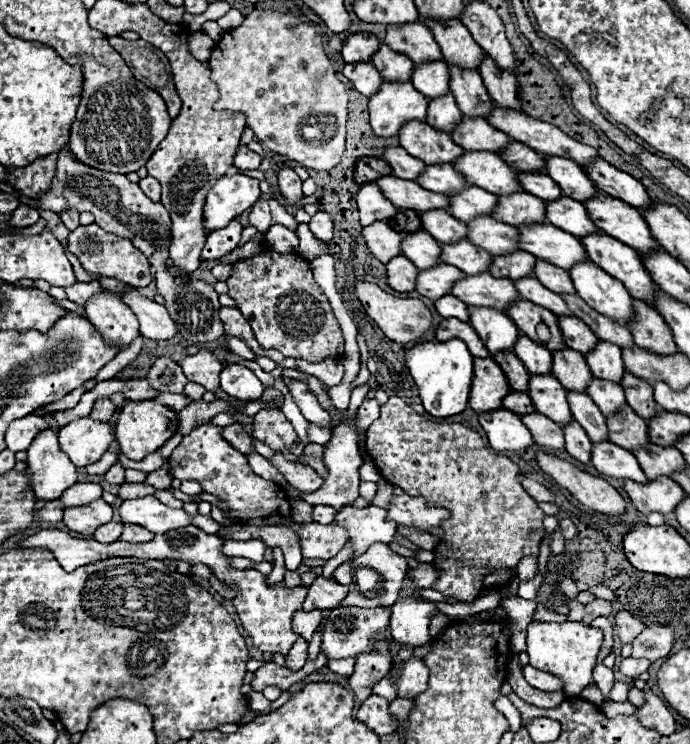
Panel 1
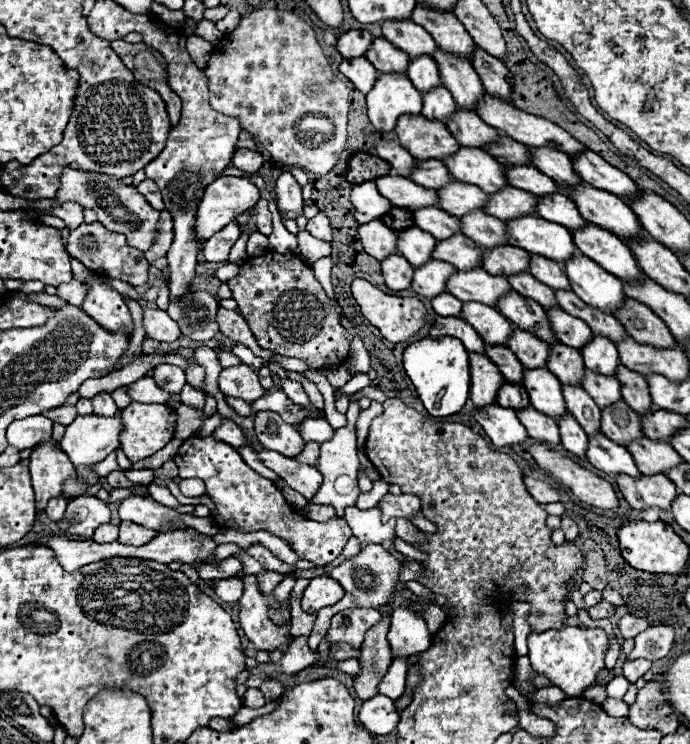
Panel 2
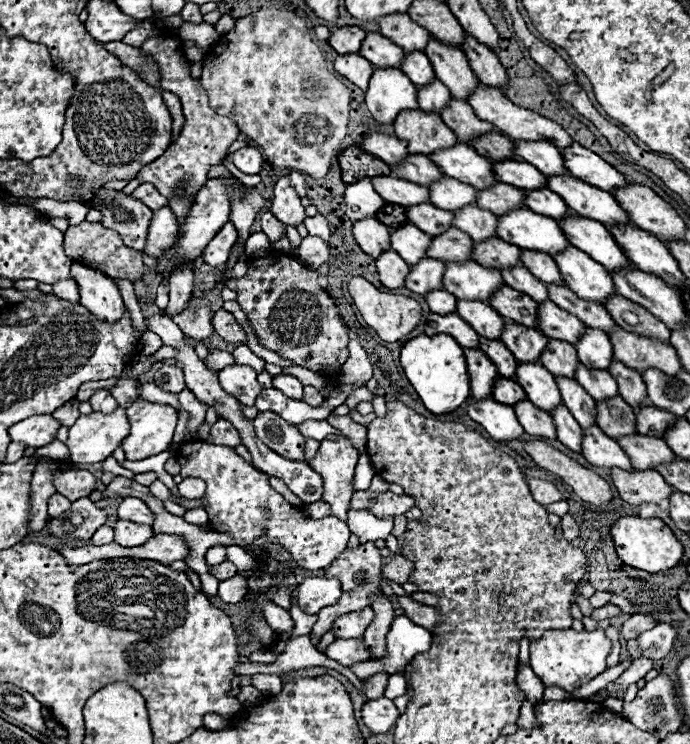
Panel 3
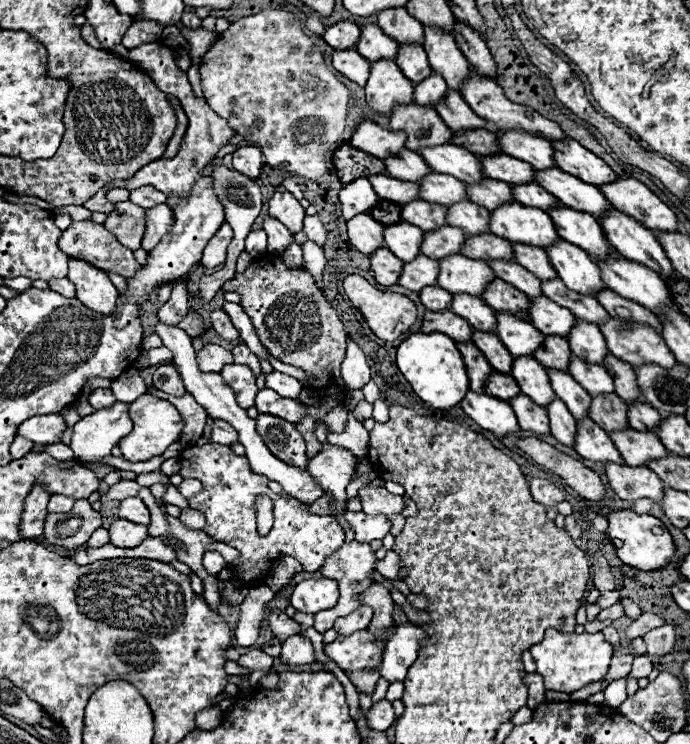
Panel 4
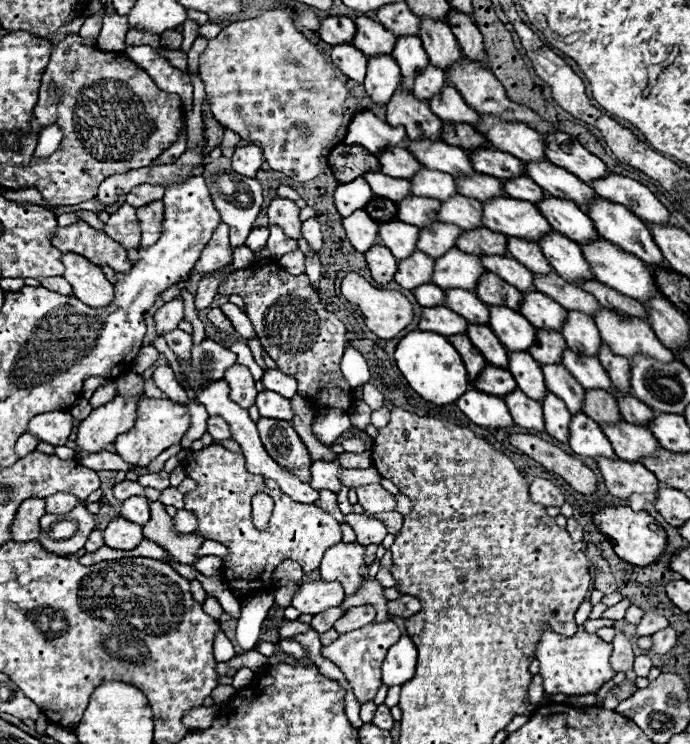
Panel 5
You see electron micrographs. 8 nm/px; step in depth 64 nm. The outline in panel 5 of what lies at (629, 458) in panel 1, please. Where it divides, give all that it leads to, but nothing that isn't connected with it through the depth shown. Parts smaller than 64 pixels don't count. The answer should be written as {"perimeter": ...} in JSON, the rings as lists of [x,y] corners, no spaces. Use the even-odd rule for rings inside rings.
{"perimeter":[[[574,414],[570,422],[570,434],[568,434],[570,448],[580,456],[616,456],[608,438],[602,434],[596,422],[588,418],[586,414]]]}

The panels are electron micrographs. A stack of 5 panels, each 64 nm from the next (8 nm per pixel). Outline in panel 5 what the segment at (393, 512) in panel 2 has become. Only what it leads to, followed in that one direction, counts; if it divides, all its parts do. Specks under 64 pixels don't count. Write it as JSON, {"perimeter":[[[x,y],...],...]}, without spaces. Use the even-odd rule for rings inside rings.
{"perimeter":[[[380,484],[358,486],[356,496],[358,496],[358,504],[362,504],[362,508],[366,512],[376,514],[376,512],[384,512],[384,510],[396,510],[394,496],[390,492],[386,492]]]}

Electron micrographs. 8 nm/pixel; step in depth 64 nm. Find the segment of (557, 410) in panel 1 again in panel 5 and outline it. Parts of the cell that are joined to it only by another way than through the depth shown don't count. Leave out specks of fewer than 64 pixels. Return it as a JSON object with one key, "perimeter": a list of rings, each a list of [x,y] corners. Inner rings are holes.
{"perimeter":[[[508,352],[508,370],[528,398],[538,402],[544,398],[544,376],[540,374],[538,362],[528,352]]]}

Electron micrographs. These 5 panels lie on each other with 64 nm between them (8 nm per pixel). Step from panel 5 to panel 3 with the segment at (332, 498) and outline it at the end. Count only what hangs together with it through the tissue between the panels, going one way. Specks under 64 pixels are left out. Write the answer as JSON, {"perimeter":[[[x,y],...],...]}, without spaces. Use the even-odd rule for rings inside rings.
{"perimeter":[[[322,500],[314,502],[314,504],[306,504],[306,514],[312,516],[312,518],[322,518],[322,516],[330,516],[330,506]]]}

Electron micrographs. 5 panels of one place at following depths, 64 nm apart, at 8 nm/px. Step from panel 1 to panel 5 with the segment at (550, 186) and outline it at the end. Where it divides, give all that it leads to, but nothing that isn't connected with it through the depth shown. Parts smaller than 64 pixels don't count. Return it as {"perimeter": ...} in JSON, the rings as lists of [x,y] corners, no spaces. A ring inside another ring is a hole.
{"perimeter":[[[478,148],[478,150],[468,150],[472,168],[480,174],[490,174],[494,178],[516,178],[524,176],[524,164],[502,150],[496,148]]]}

